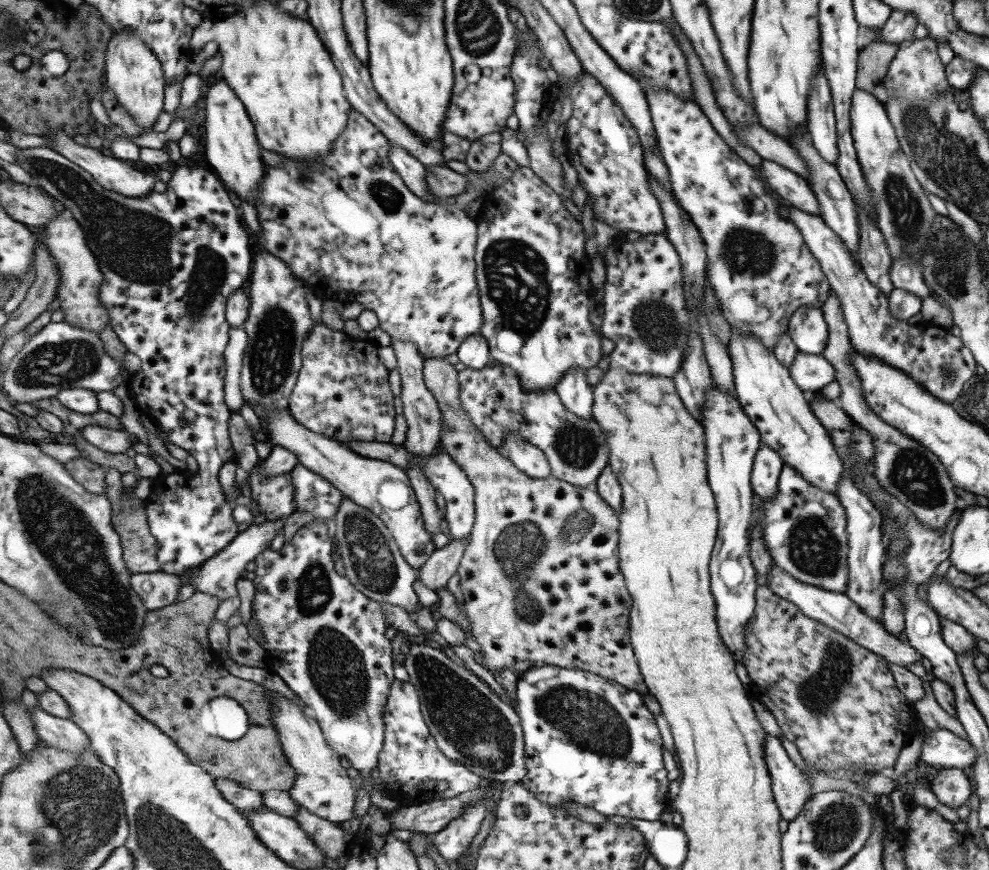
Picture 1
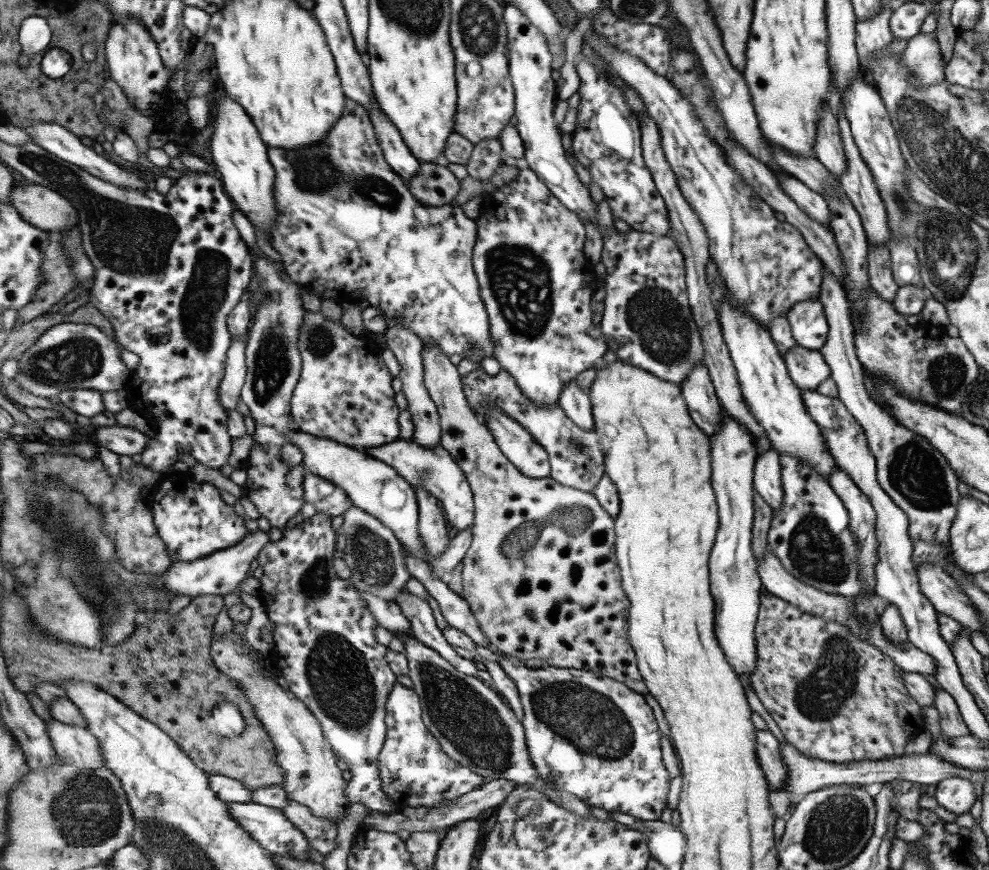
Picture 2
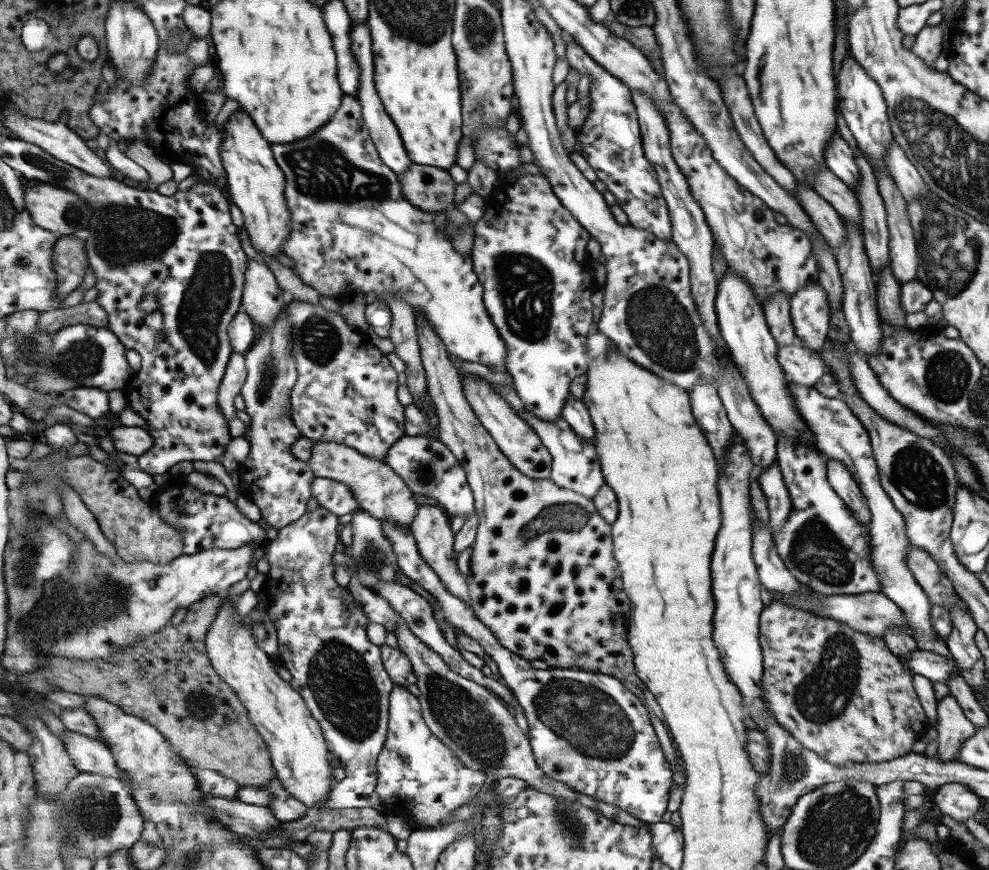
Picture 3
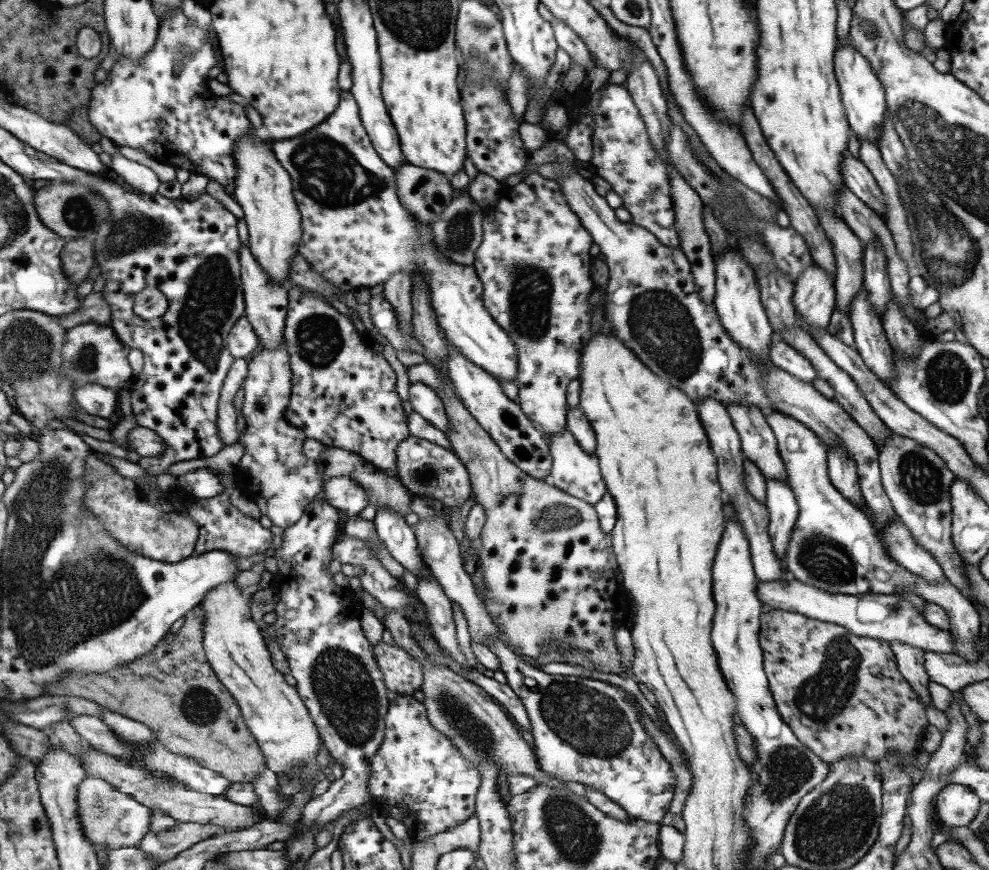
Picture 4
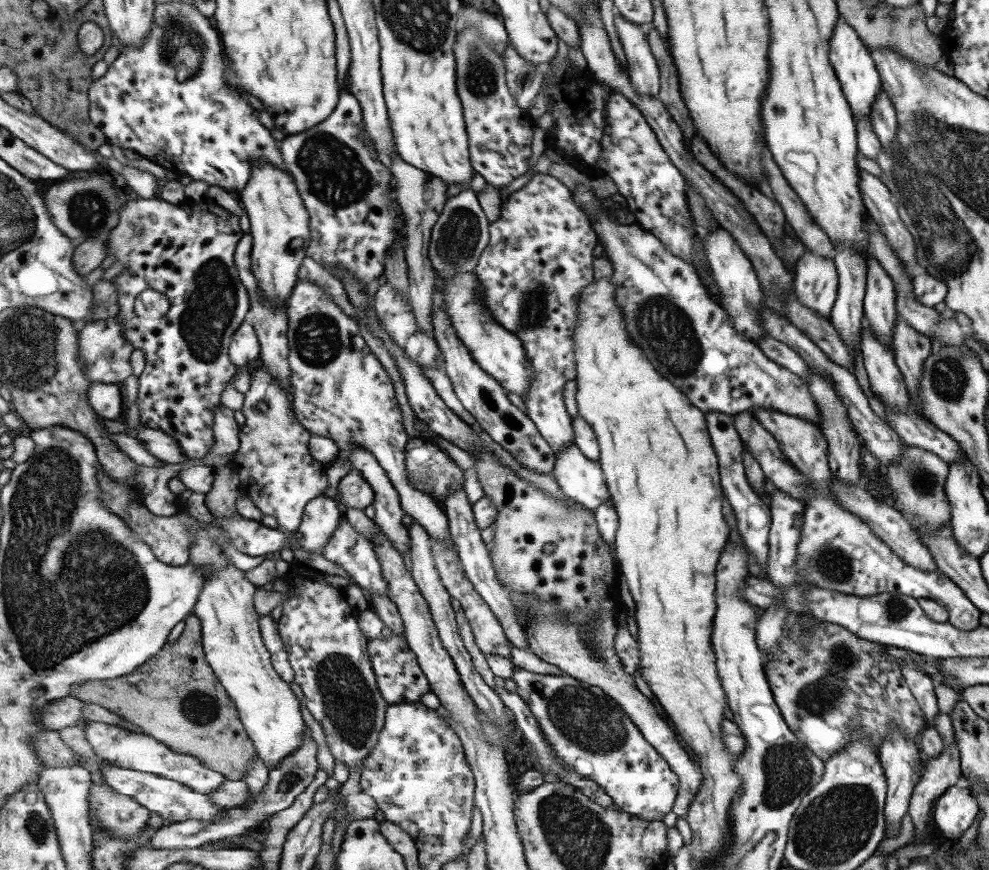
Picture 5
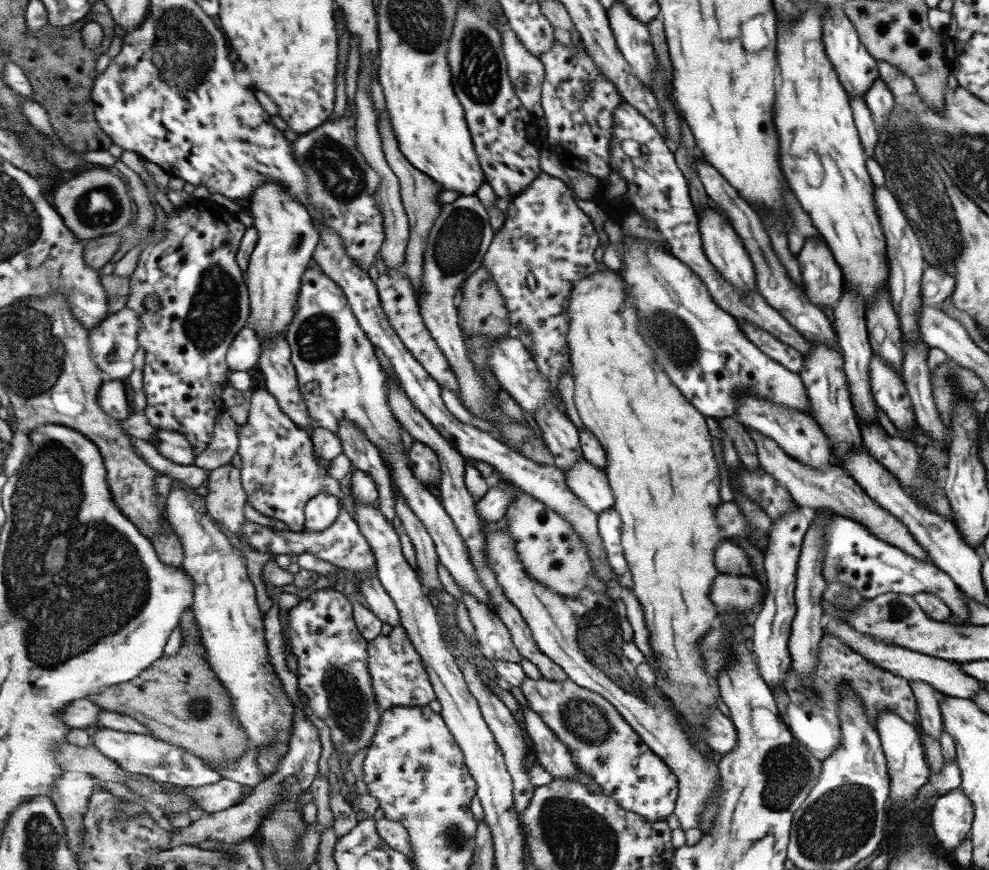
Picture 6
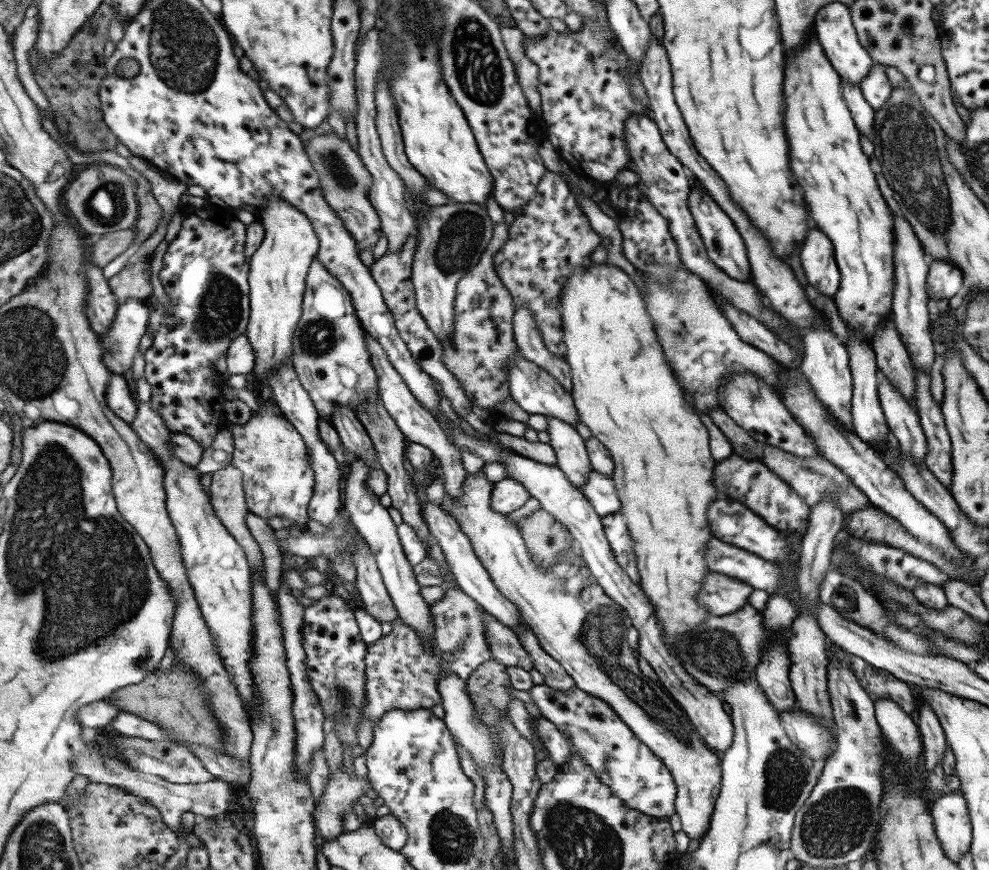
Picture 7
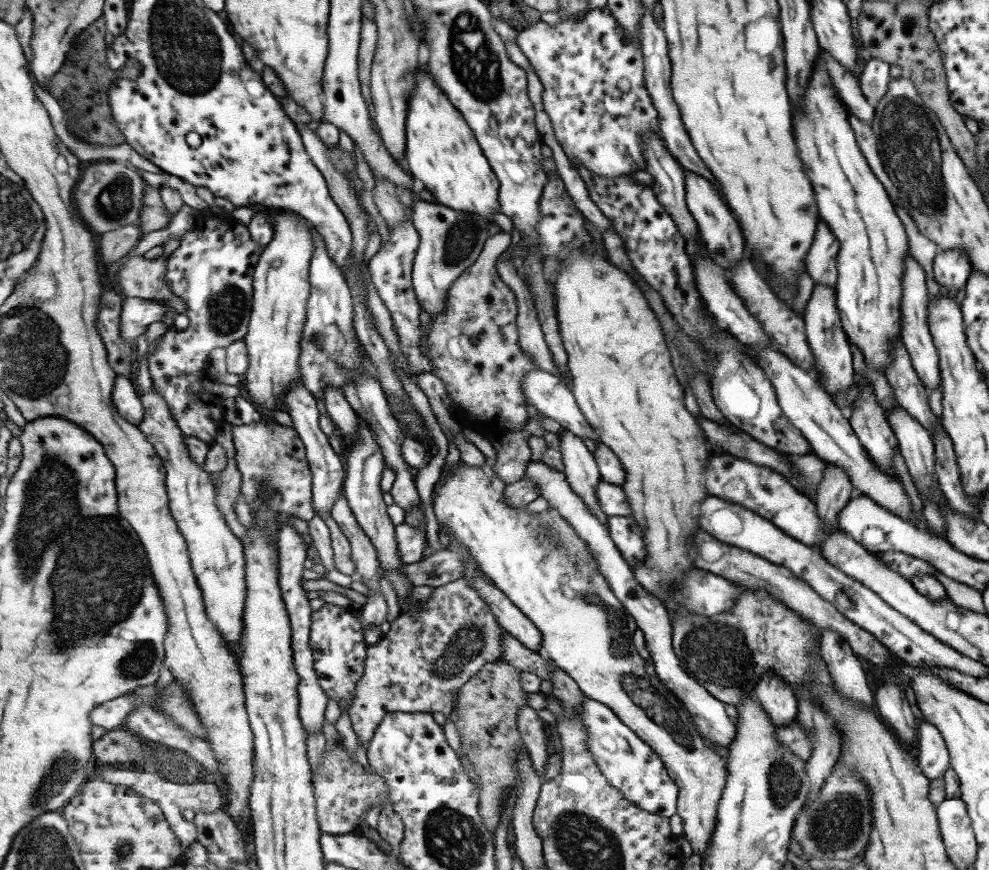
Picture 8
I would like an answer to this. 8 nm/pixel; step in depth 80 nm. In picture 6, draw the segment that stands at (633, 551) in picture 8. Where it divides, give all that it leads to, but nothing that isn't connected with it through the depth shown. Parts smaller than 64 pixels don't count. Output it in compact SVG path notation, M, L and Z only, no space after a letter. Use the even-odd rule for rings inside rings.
M615 509L599 511L596 514L597 532L602 540L602 546L607 556L607 563L613 569L613 573L618 576L620 584L626 588L632 586L627 563L623 559L623 549L620 545L620 526L621 521Z

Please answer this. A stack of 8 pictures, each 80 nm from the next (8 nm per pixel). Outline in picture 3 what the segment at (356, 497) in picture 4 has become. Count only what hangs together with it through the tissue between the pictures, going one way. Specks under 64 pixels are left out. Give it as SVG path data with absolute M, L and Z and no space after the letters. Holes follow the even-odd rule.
M315 477L312 490L313 498L318 505L337 516L343 516L343 514L349 514L355 509L359 509L357 501L351 495L351 489L347 489L338 480Z

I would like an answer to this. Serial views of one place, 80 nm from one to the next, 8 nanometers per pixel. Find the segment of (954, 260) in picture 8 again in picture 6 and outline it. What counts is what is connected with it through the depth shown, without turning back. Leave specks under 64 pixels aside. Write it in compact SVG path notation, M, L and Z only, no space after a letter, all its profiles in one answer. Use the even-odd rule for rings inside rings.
M926 266L920 278L920 299L923 305L939 304L953 292L954 280L934 266Z

